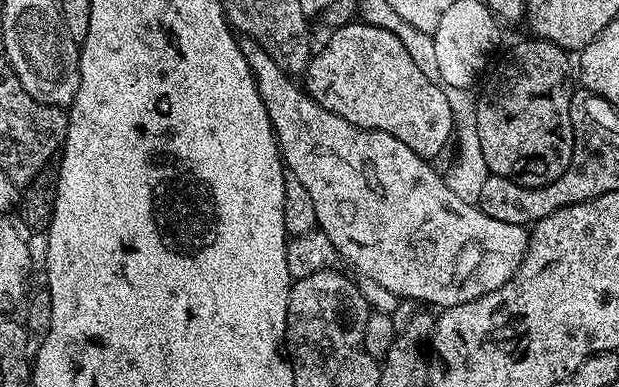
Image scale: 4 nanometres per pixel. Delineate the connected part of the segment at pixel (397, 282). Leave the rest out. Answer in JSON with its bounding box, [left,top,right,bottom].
[239,37,530,308]

